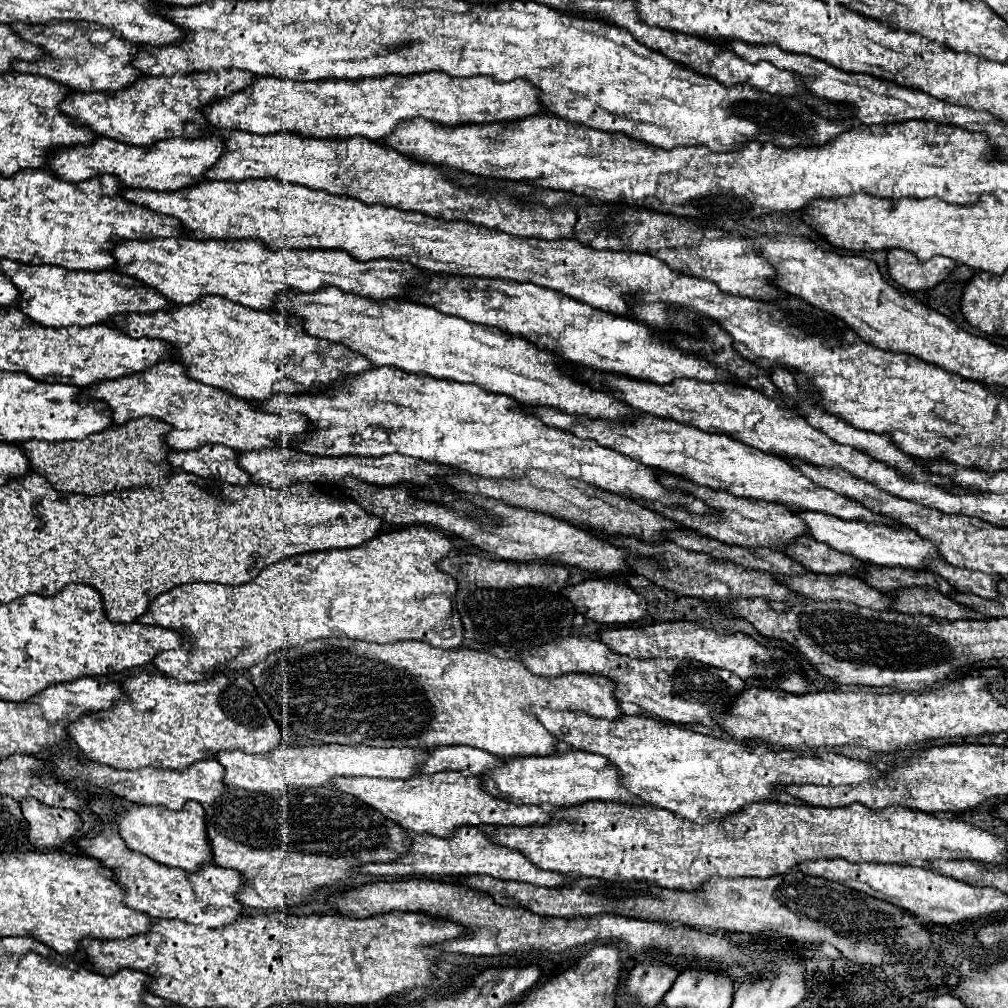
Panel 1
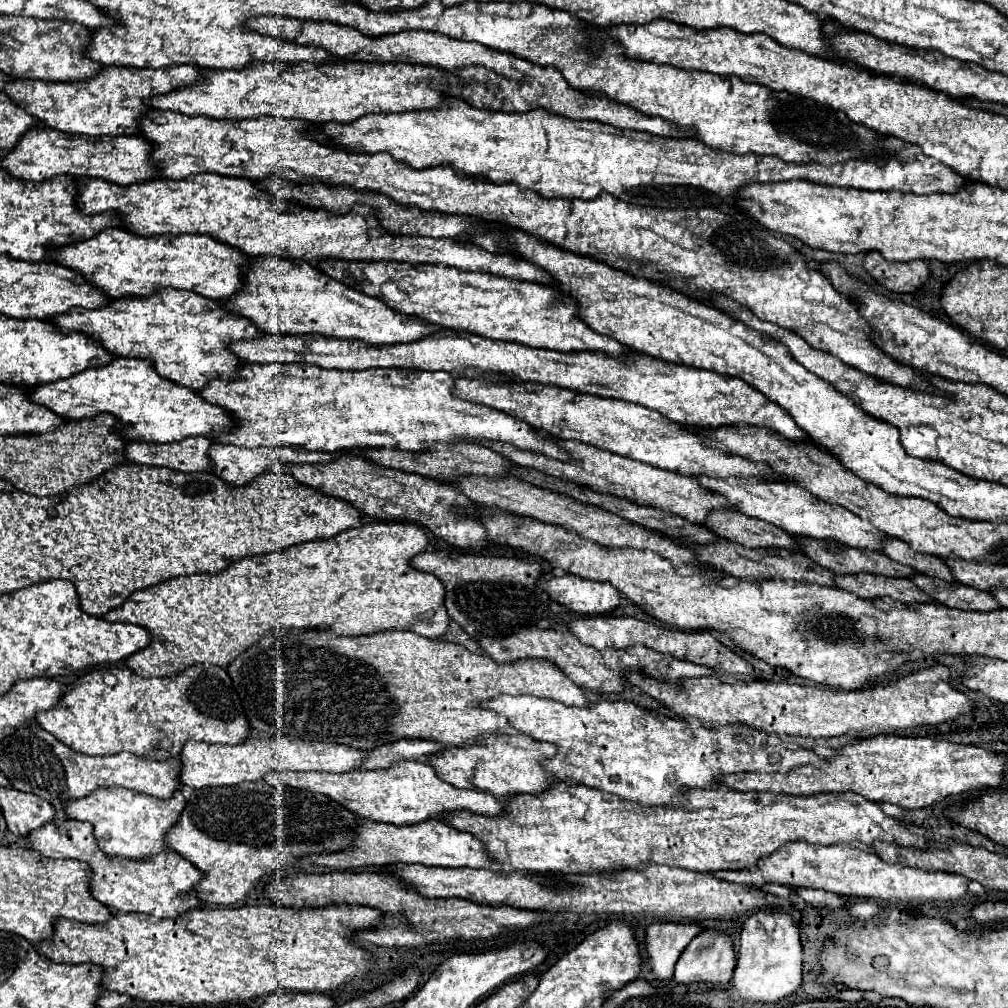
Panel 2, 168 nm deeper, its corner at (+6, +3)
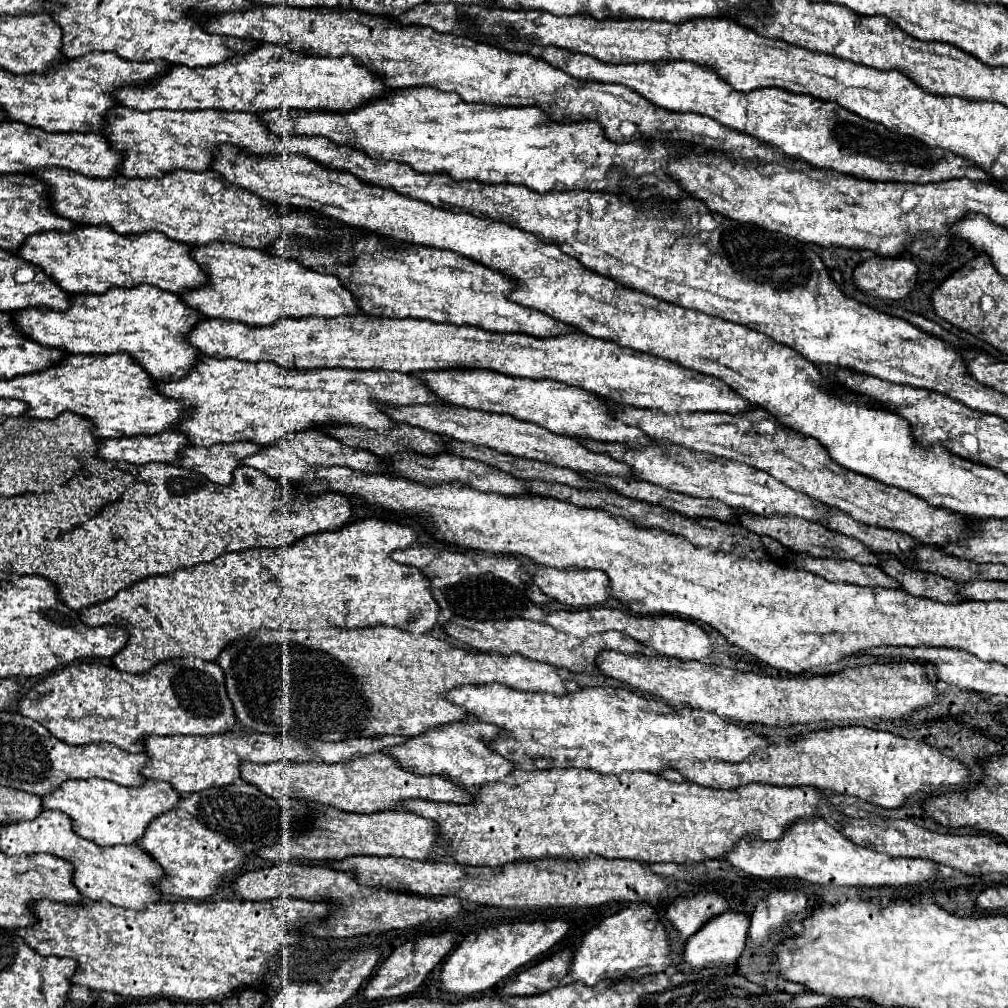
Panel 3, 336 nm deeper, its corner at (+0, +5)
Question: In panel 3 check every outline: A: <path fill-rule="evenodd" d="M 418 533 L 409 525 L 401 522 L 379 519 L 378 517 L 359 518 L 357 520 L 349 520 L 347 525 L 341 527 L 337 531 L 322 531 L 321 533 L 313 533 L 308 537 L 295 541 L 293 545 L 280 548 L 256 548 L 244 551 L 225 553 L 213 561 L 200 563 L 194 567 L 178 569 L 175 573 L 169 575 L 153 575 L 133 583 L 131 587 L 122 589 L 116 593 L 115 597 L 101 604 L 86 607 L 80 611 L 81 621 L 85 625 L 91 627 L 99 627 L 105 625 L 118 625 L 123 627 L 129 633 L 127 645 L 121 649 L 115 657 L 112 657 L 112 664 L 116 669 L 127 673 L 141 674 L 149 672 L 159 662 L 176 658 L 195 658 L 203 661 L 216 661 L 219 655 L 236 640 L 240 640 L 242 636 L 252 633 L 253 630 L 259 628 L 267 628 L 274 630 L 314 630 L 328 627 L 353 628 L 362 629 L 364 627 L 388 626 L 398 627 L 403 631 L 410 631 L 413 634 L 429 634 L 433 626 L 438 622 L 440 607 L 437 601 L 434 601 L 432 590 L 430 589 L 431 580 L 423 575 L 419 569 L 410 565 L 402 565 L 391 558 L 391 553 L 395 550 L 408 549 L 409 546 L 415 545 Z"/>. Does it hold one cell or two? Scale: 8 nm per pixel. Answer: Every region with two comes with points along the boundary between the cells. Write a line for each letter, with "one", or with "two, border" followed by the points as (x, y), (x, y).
A: one

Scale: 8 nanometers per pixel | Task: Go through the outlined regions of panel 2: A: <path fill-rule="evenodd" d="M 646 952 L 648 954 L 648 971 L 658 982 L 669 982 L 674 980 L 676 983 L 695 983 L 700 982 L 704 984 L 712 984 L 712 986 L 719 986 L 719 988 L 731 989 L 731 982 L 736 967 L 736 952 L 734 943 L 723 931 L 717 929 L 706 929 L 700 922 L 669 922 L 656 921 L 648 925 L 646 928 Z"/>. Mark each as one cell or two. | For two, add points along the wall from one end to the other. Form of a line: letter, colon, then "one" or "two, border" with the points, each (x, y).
A: two, border (704, 929), (684, 947), (678, 956), (673, 968), (674, 979)

